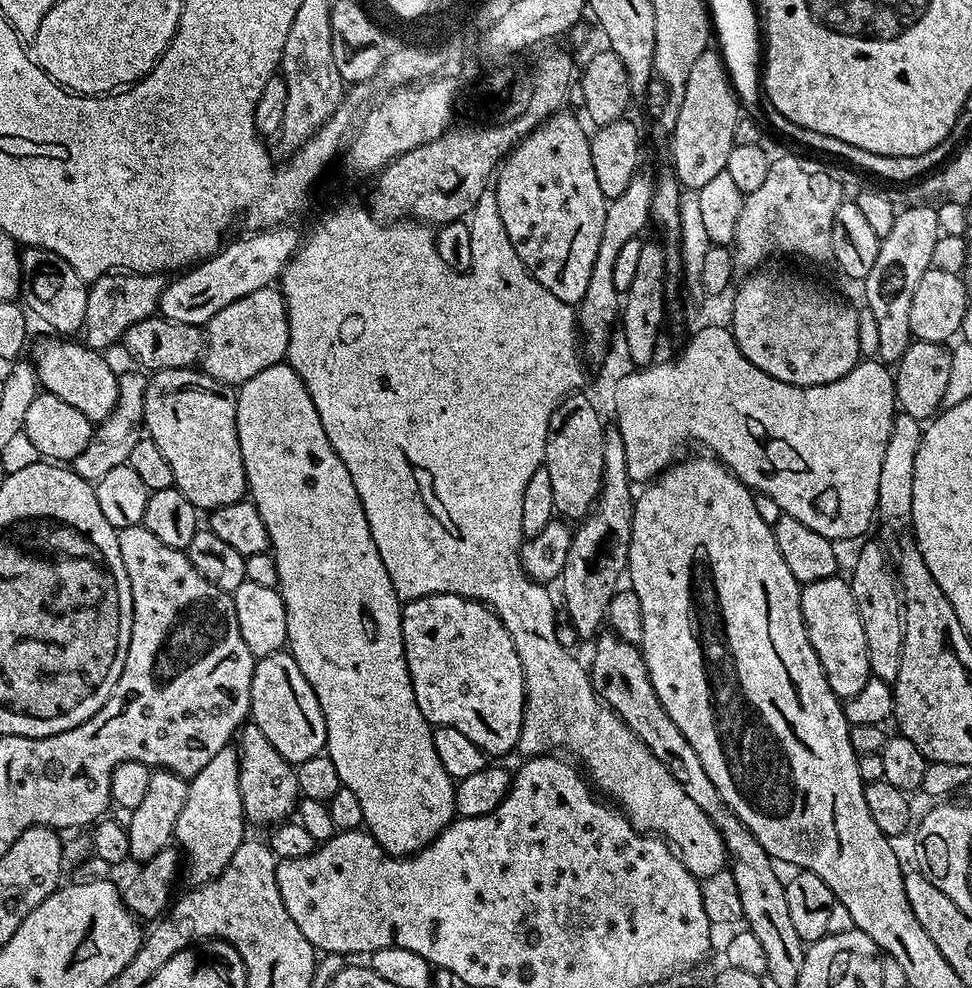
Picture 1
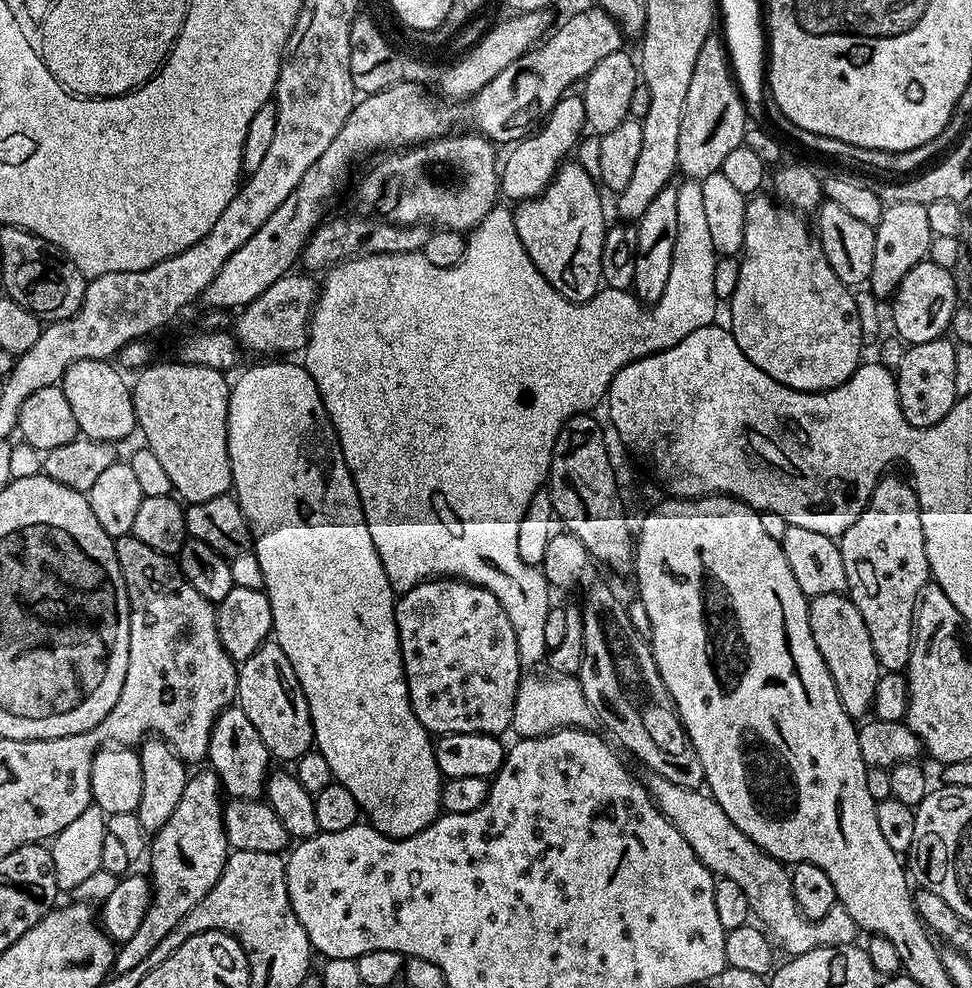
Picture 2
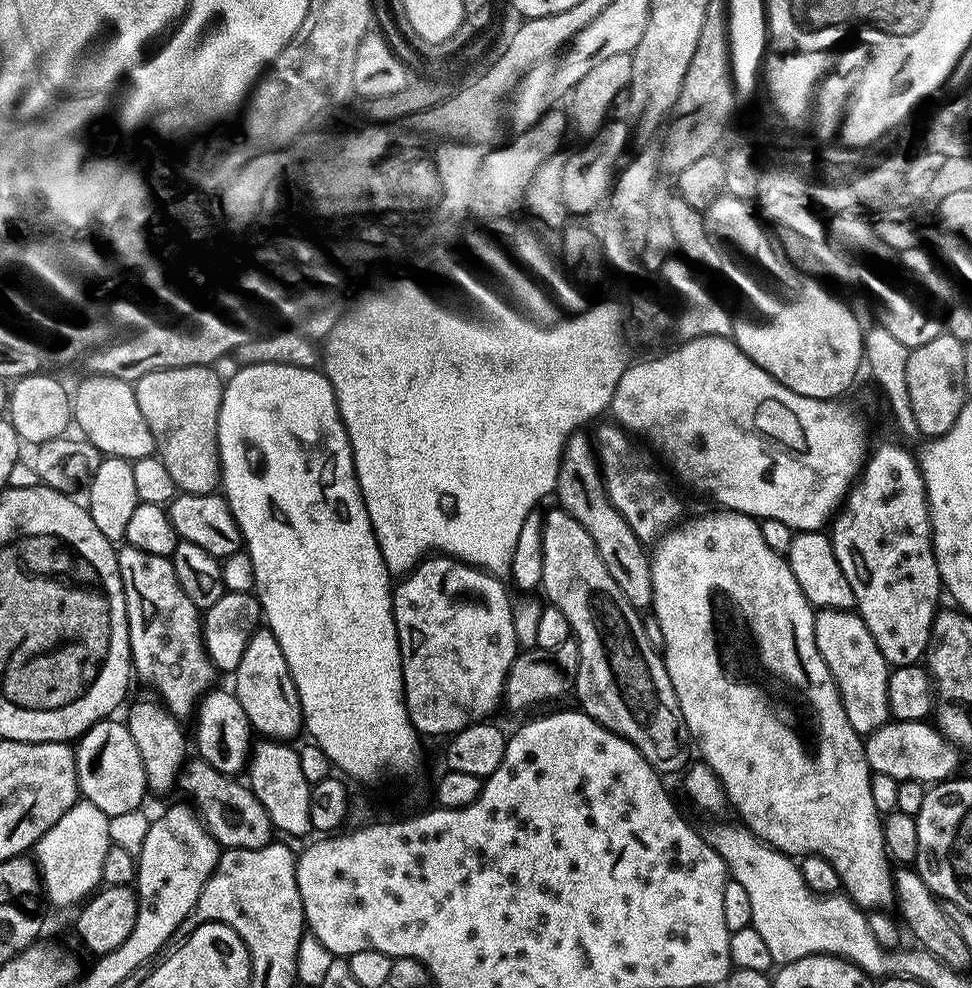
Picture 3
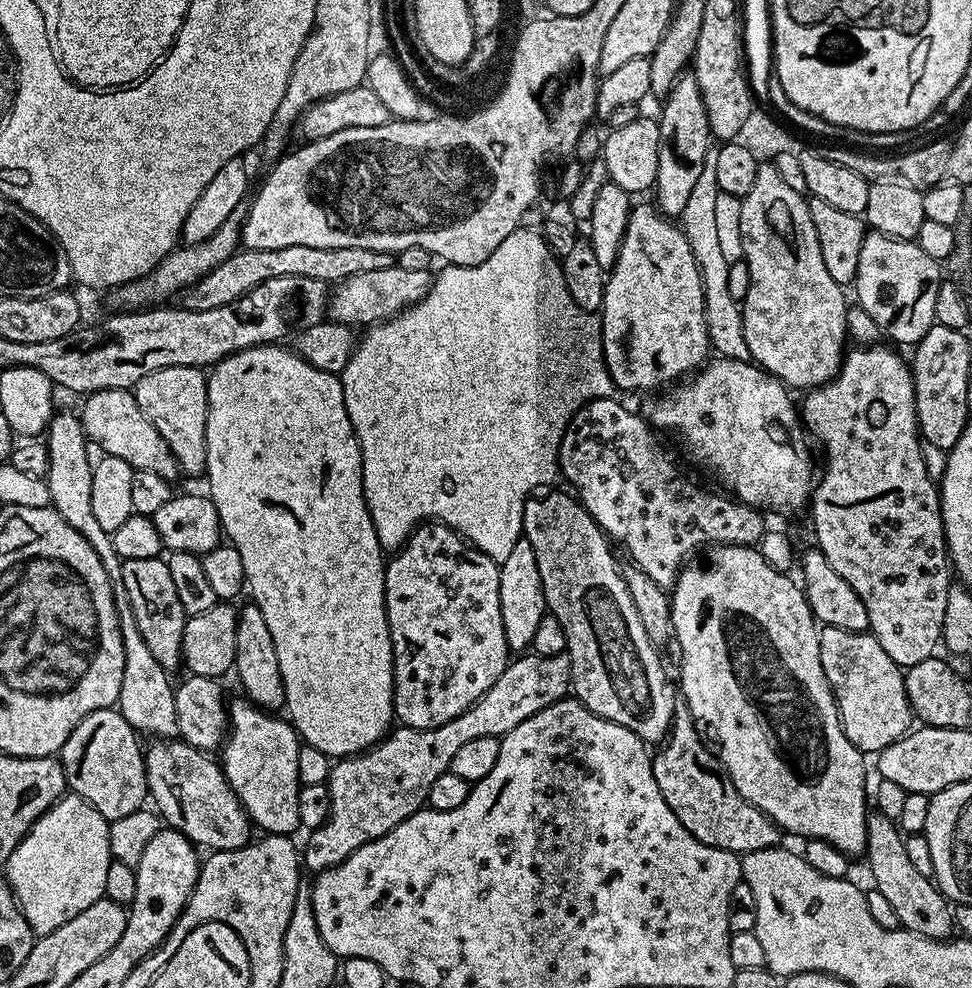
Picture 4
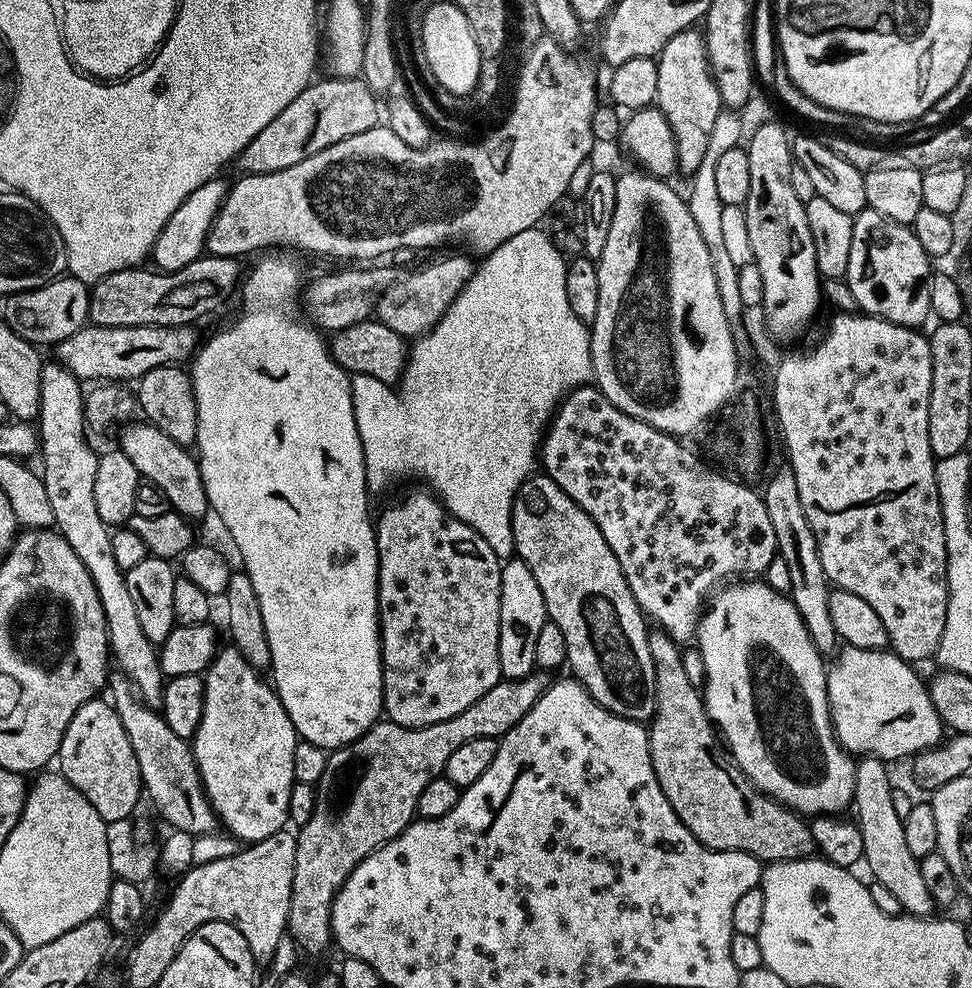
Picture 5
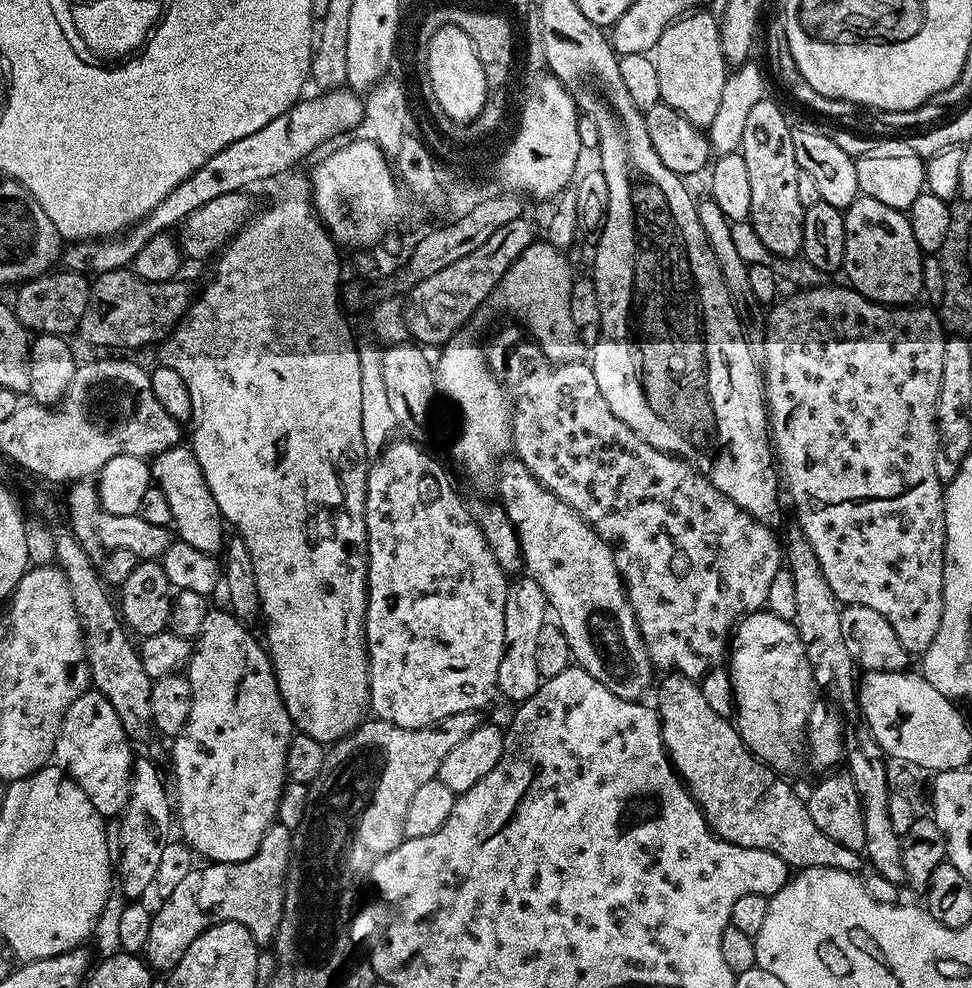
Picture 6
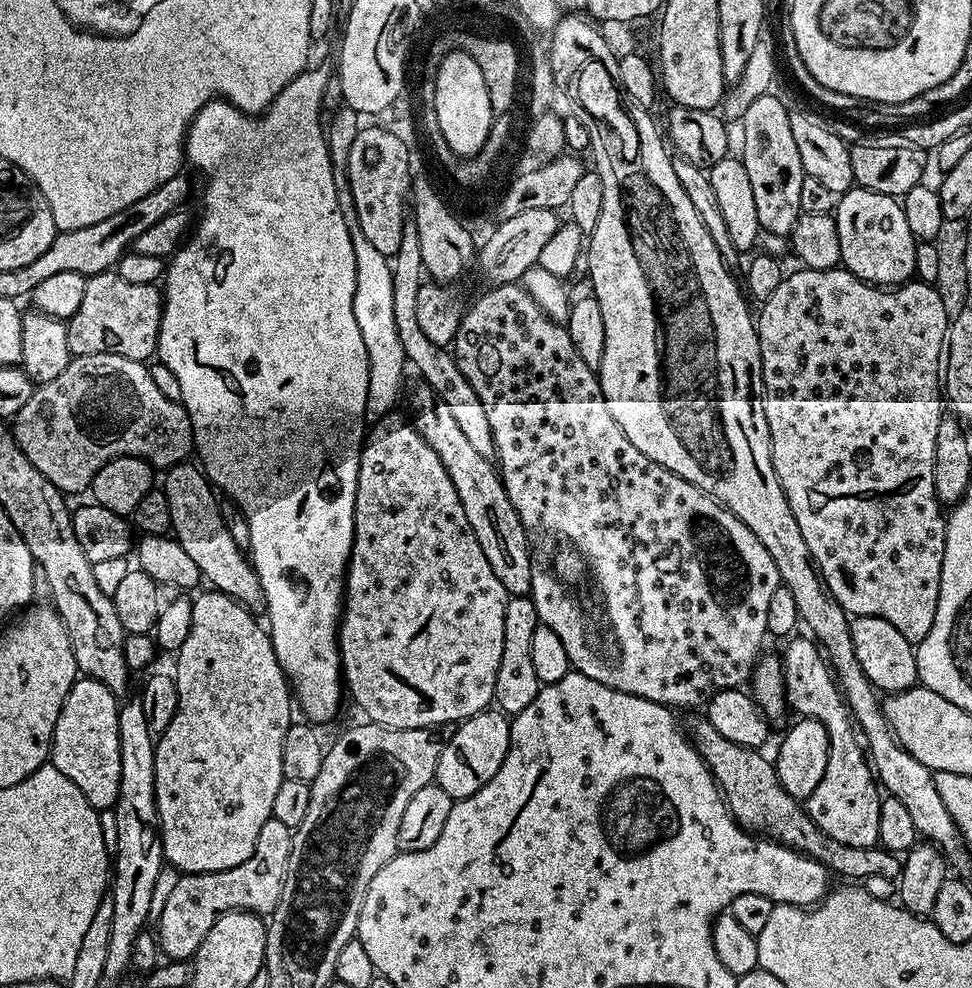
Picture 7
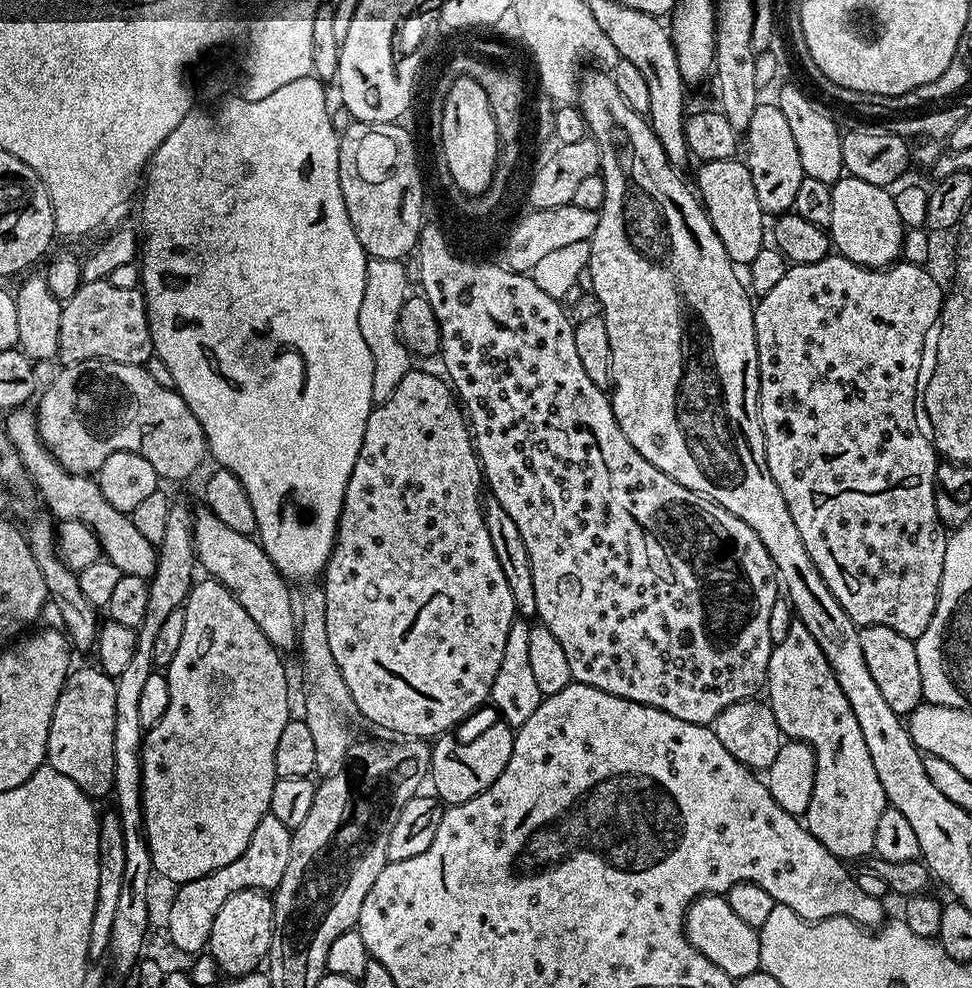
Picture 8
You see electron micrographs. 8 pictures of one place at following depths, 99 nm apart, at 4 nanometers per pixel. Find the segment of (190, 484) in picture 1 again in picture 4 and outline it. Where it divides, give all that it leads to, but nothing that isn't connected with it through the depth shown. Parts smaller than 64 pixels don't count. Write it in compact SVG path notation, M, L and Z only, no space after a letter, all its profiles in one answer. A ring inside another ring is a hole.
M170 366L146 374L134 386L134 395L142 414L154 422L154 430L166 438L170 454L186 477L206 469L206 418L208 417L208 378L201 369Z

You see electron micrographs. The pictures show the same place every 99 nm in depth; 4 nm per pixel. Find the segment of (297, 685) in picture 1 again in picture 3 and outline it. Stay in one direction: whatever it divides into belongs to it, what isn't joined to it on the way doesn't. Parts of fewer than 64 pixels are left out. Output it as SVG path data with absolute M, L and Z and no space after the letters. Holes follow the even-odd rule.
M267 626L257 628L250 642L246 642L246 651L242 662L238 662L234 679L236 697L242 702L242 710L246 710L253 733L269 740L295 741L295 736L304 728L302 706L294 678L290 678L290 666L286 666L286 658L282 658L282 646L278 646L278 638L274 638Z

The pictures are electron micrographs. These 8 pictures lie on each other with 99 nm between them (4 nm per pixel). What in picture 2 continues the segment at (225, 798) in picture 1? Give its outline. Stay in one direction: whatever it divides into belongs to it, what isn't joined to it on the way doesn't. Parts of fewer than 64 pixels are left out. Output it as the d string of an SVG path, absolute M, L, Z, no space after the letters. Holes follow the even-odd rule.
M205 770L189 775L186 790L182 790L182 798L178 798L178 806L174 814L170 814L166 824L158 829L150 840L150 856L152 854L152 901L142 918L142 926L138 926L138 934L134 938L123 941L114 961L116 972L125 972L150 954L206 894L218 882L222 870L228 861L228 839L224 829L224 804L222 803L220 780L215 772Z

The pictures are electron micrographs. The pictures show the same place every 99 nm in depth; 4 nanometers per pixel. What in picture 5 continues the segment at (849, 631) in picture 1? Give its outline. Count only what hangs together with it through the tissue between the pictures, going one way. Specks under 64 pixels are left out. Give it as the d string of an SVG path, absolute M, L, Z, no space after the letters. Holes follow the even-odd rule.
M844 646L835 653L828 674L828 712L832 716L832 729L841 748L857 757L876 756L879 760L893 762L903 756L915 757L941 743L940 735L946 732L946 725L934 710L928 694L927 683L915 672L909 661L903 660L891 650L862 650L858 646Z

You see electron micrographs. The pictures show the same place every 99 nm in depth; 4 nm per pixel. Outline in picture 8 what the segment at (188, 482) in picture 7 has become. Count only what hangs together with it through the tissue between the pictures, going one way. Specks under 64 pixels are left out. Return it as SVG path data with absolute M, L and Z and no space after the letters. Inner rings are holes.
M208 507L195 509L192 517L192 545L201 569L205 568L207 575L216 580L254 618L254 626L266 634L268 641L278 650L295 649L298 644L298 612L292 609L292 592L289 581L270 562L266 550L259 539L238 534L238 530L230 530Z

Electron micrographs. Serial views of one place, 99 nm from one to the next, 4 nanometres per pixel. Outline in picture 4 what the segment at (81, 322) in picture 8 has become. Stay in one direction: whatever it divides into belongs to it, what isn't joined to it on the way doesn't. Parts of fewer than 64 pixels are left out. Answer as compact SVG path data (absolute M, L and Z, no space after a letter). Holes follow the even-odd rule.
M282 246L278 250L254 250L253 248L241 247L226 262L214 266L210 274L206 274L198 282L188 285L178 296L179 307L186 310L215 310L218 306L226 306L242 294L254 290L266 278L282 278L285 274L298 274L298 278L314 278L318 282L331 285L333 282L345 280L347 276L360 274L366 270L382 270L393 267L394 256L390 252L375 252L374 250L362 250L361 248L315 248L314 246Z

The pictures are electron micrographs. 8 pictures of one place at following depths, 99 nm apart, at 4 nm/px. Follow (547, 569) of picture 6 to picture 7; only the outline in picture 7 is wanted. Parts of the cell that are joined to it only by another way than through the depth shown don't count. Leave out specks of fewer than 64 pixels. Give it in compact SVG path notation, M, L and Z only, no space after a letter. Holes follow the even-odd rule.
M413 219L404 221L402 230L402 242L398 246L395 256L391 257L392 280L390 276L390 288L392 284L392 304L390 310L394 314L394 326L398 330L398 342L404 347L404 358L409 365L416 367L416 372L423 383L429 384L434 390L437 400L450 410L454 422L458 422L462 435L474 446L477 454L482 458L495 461L496 447L494 446L494 434L490 430L490 422L486 418L486 410L474 394L474 386L458 370L458 362L455 355L445 345L430 342L422 326L418 326L418 290L425 283L426 273L422 262L422 250L418 246L418 231Z

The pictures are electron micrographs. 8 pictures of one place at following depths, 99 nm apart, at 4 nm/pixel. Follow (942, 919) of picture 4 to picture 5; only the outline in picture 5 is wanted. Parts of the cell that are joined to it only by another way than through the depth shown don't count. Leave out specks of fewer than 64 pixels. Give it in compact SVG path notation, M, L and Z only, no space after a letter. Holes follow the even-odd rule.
M866 756L857 759L855 766L852 810L855 822L862 833L864 864L868 866L873 875L873 881L886 887L886 890L891 891L897 897L898 904L907 915L921 918L929 917L933 913L931 911L935 911L936 905L926 887L926 882L923 881L919 859L912 855L907 847L904 821L898 818L893 807L891 792L894 787L894 781L888 777L889 765L885 761L879 760L876 756Z

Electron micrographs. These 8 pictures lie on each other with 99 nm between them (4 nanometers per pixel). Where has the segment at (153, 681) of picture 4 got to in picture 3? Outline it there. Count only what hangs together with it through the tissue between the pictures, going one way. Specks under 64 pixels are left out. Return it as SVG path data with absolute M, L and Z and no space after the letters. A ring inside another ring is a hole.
M159 699L136 700L128 712L126 723L130 730L130 738L134 738L134 746L138 746L138 754L142 754L142 766L146 770L146 782L149 793L154 797L164 796L171 788L177 787L181 771L189 759L190 740L184 737L181 721Z

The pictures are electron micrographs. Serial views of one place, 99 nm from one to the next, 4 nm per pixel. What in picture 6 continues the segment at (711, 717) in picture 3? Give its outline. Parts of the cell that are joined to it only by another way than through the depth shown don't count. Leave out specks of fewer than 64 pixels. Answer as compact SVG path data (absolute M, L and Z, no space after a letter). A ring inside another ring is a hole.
M767 610L752 612L737 623L730 637L730 651L726 656L726 671L732 684L734 701L734 727L752 755L775 772L788 774L806 756L808 719L818 689L812 680L810 662L796 633L795 623L783 620Z

